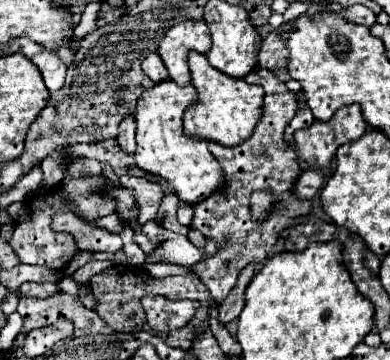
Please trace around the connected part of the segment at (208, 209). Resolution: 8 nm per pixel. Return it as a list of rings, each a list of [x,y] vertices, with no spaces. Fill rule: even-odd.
[[[253,70],[245,80],[259,80],[259,86],[265,90],[265,106],[263,106],[263,118],[259,120],[253,136],[233,148],[225,148],[217,142],[209,142],[211,154],[219,160],[221,168],[225,170],[227,184],[223,192],[213,194],[205,198],[201,204],[195,206],[195,218],[193,228],[201,230],[205,238],[211,238],[217,242],[217,254],[209,256],[207,260],[197,262],[191,266],[191,270],[201,278],[201,282],[209,288],[211,296],[217,302],[223,302],[225,296],[233,290],[239,272],[247,264],[257,264],[267,258],[275,242],[279,240],[281,232],[295,226],[297,218],[309,216],[313,210],[311,200],[301,200],[293,194],[293,186],[297,178],[301,176],[301,166],[297,160],[297,154],[291,146],[285,142],[285,126],[293,120],[297,114],[297,100],[287,90],[287,86],[277,80],[277,76],[271,70]],[[255,190],[273,190],[281,198],[279,210],[267,218],[267,222],[253,222],[249,212],[249,196]]]

